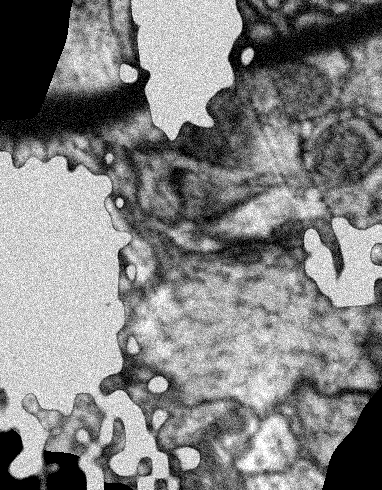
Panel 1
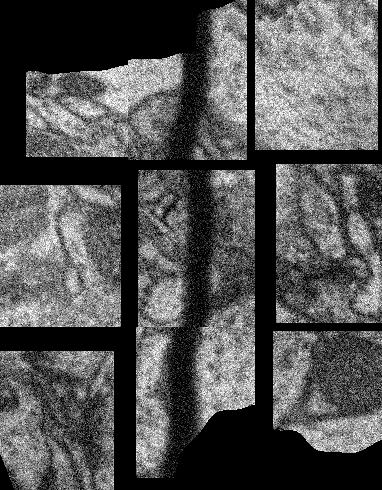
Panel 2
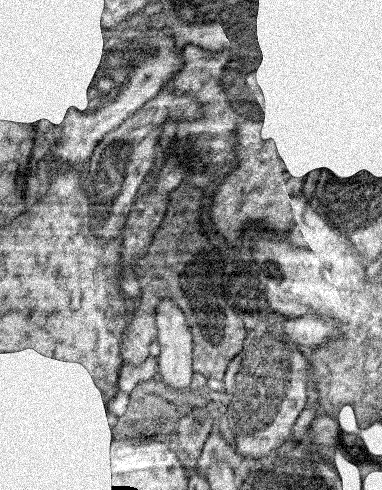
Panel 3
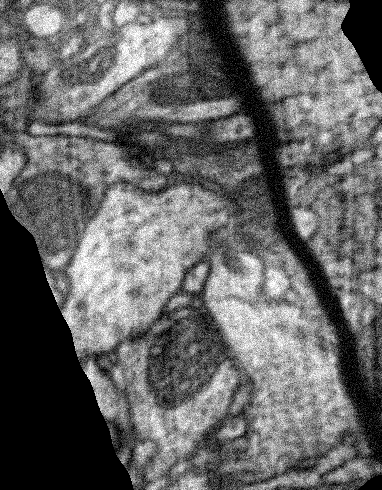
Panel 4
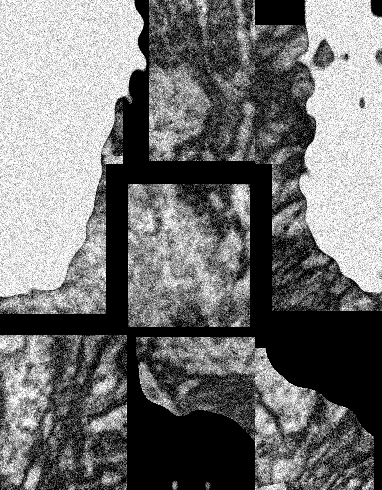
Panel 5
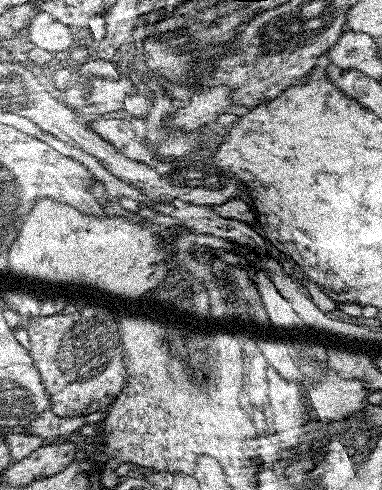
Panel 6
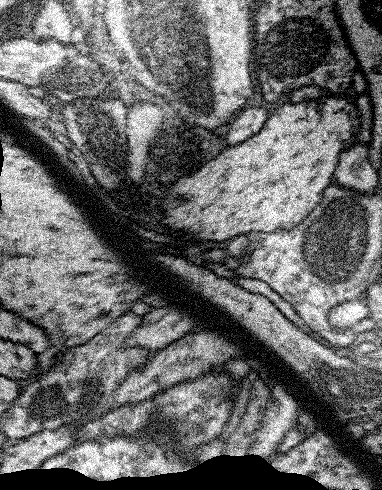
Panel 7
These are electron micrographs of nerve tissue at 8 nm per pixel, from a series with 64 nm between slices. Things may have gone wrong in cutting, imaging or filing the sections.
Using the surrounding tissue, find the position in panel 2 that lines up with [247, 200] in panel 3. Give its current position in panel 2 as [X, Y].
[241, 292]

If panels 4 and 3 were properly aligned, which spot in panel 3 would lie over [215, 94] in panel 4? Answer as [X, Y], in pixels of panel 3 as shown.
[106, 216]

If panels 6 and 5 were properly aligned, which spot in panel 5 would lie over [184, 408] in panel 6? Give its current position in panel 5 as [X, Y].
[156, 277]

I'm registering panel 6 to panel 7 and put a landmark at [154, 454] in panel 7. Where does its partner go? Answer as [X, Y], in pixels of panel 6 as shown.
[198, 2]

